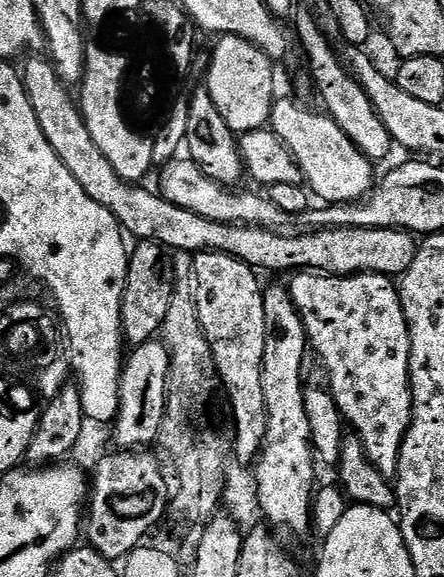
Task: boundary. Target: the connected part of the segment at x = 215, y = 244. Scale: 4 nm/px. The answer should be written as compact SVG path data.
M48 57L24 59L25 67L20 67L21 83L25 95L31 100L31 108L35 108L35 120L39 120L39 128L43 128L43 136L47 136L47 144L67 164L67 172L79 180L79 188L95 200L95 204L103 204L111 216L121 226L122 231L130 239L142 242L156 242L158 246L169 250L182 250L186 256L192 256L203 250L214 250L235 256L248 266L261 270L289 270L288 272L320 272L325 276L348 276L350 274L383 274L400 276L411 268L417 255L418 243L408 230L388 230L387 228L339 228L338 230L310 230L308 234L277 234L273 230L261 230L257 226L227 226L222 222L207 220L203 216L195 216L195 212L187 212L187 208L179 208L161 197L160 193L144 190L141 184L124 182L118 176L107 158L95 148L95 140L91 140L91 132L87 132L87 124L81 115L81 107L76 101L69 99L66 85L57 75Z

